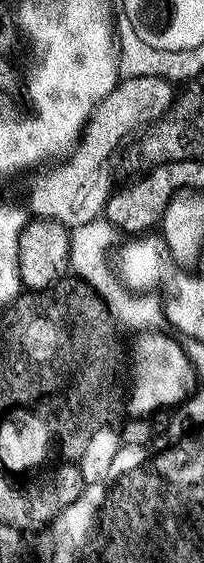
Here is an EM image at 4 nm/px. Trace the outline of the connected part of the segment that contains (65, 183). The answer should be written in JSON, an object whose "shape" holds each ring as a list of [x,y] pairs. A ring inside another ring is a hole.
{"shape":[[[133,77],[130,81],[116,83],[115,88],[93,109],[79,142],[63,161],[67,163],[52,171],[44,170],[41,173],[44,175],[32,181],[26,203],[30,214],[40,219],[52,219],[68,229],[89,225],[89,221],[100,218],[113,190],[111,171],[103,166],[115,154],[118,156],[121,149],[126,148],[144,128],[160,119],[172,102],[173,87],[168,80]]]}

